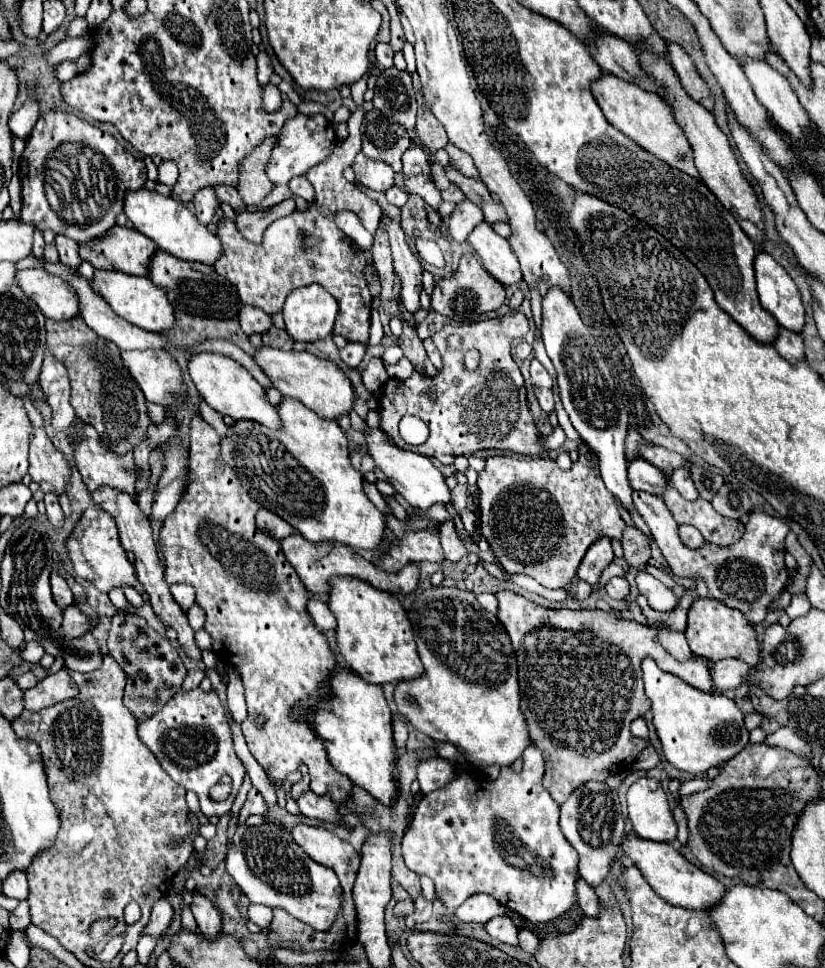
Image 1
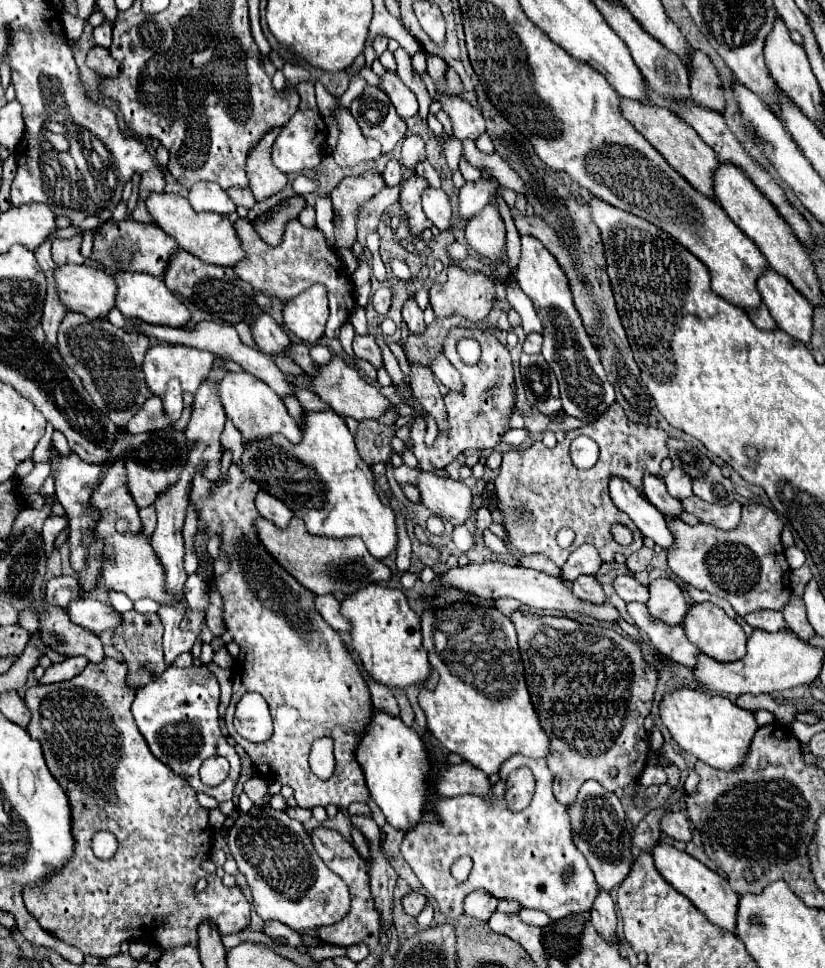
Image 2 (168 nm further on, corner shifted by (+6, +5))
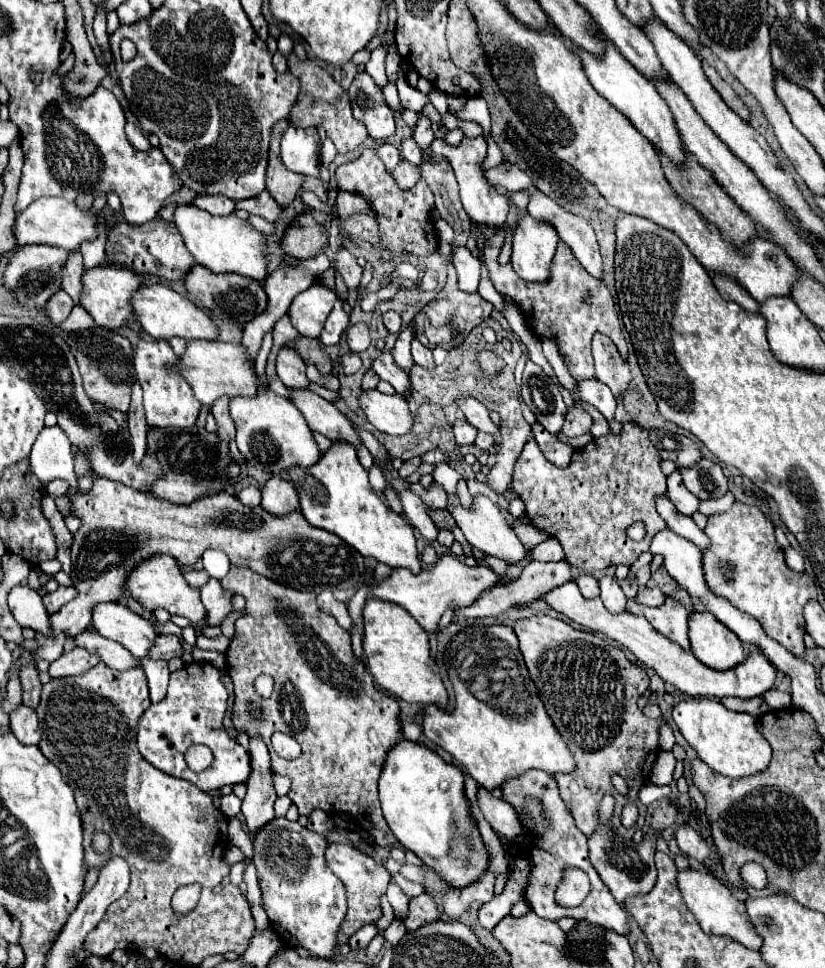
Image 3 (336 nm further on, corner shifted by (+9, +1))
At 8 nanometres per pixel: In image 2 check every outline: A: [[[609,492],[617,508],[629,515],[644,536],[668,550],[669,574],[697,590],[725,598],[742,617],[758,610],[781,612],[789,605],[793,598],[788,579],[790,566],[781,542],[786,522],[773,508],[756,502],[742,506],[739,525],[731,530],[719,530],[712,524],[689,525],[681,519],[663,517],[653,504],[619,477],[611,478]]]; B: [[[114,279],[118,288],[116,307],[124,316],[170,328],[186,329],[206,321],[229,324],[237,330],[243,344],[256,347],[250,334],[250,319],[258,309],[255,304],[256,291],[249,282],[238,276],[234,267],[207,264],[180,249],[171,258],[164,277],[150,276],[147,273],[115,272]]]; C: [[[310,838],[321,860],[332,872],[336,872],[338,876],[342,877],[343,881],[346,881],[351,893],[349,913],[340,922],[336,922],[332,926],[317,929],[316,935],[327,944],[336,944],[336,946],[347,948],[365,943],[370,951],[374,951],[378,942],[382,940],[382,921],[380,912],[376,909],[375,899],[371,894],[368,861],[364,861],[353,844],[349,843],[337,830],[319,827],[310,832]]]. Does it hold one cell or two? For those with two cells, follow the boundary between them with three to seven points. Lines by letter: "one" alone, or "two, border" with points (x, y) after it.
A: two, border (666, 517), (666, 524), (674, 538), (668, 551)
B: two, border (162, 277), (161, 279), (164, 283), (189, 310), (190, 325)
C: one

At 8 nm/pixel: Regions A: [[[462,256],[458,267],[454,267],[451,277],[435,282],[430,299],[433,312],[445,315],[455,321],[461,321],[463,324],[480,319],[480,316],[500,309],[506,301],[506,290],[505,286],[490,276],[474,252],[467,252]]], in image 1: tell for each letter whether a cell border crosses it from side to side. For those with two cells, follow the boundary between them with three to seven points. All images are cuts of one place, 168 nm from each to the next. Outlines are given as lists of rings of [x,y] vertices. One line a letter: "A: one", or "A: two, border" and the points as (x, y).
A: one

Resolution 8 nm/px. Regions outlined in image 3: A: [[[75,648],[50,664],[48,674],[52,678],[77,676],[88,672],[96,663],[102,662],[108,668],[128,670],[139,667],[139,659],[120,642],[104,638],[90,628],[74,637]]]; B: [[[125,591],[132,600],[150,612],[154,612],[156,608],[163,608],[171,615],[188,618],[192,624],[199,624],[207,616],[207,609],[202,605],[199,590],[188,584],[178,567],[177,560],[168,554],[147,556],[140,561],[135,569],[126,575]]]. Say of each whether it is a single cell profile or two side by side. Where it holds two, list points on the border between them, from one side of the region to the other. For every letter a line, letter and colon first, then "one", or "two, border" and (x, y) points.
A: two, border (75, 647), (85, 648), (93, 653), (99, 661)
B: one

